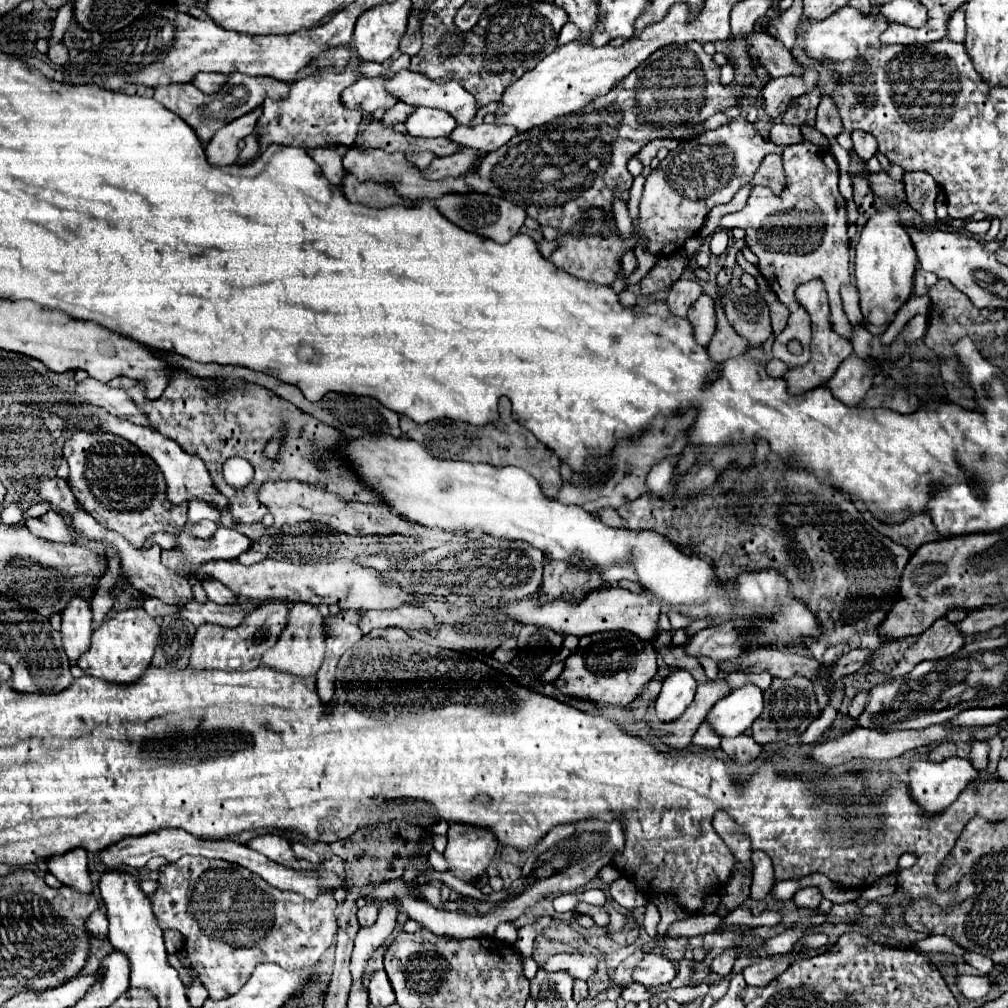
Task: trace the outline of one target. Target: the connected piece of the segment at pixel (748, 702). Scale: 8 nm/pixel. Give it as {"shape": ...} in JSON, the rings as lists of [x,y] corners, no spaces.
{"shape":[[[744,685],[720,699],[706,715],[706,723],[720,737],[738,737],[750,729],[754,719],[762,713],[762,707],[762,691],[756,685]]]}

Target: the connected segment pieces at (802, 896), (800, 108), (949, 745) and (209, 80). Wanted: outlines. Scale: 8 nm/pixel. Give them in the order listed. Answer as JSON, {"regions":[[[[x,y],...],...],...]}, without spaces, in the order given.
{"regions":[[[[806,887],[806,889],[800,889],[796,895],[794,895],[794,903],[796,907],[800,909],[818,909],[820,901],[822,901],[822,893],[818,887]]],[[[814,87],[808,95],[794,99],[782,117],[786,125],[816,125],[816,107],[820,103],[820,87]]],[[[952,741],[938,743],[938,745],[936,745],[936,749],[931,752],[931,756],[935,762],[942,762],[944,759],[950,759],[950,757],[954,757],[954,755],[956,755],[956,745],[954,745]]],[[[200,73],[196,75],[196,79],[192,81],[202,93],[216,93],[220,91],[220,87],[228,81],[228,75],[220,75],[220,73]]]]}

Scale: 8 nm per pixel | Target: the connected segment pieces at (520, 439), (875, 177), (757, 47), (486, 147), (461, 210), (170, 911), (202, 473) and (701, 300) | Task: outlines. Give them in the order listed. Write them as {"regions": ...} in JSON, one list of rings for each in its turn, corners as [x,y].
{"regions":[[[[506,397],[500,399],[498,411],[500,411],[500,419],[494,421],[494,423],[488,423],[484,427],[474,427],[474,425],[468,425],[464,421],[450,421],[450,419],[430,421],[430,423],[418,425],[412,419],[408,419],[406,415],[402,415],[400,417],[400,429],[402,429],[404,437],[414,439],[430,455],[440,457],[440,459],[460,459],[460,461],[472,461],[472,463],[488,463],[488,465],[494,465],[494,467],[514,465],[514,467],[522,467],[526,471],[532,471],[536,475],[542,475],[542,481],[548,487],[554,489],[550,493],[550,497],[554,497],[558,493],[560,485],[562,485],[558,455],[550,447],[540,443],[526,427],[520,427],[518,421],[512,419],[510,401]]],[[[866,171],[866,179],[868,179],[868,185],[870,185],[874,195],[886,197],[886,199],[898,199],[900,203],[906,203],[904,183],[894,181],[886,171],[878,171],[878,173]]],[[[752,33],[746,41],[750,55],[758,57],[758,61],[770,73],[770,77],[788,77],[788,75],[800,77],[804,73],[802,67],[796,63],[796,59],[790,55],[790,51],[768,33]]],[[[458,125],[450,135],[448,139],[464,145],[464,147],[472,147],[472,149],[478,149],[478,151],[484,151],[484,153],[492,153],[496,149],[500,149],[502,145],[506,145],[518,131],[514,127],[498,127],[498,125],[476,125],[476,127],[470,127],[470,125]]],[[[446,193],[440,199],[432,199],[430,201],[448,221],[452,221],[454,225],[458,225],[464,231],[476,233],[480,237],[492,239],[496,243],[508,243],[514,235],[518,235],[520,227],[524,225],[526,213],[522,211],[522,207],[500,199],[500,197],[492,197],[492,195],[484,195],[484,193]]],[[[176,861],[160,869],[158,883],[158,891],[150,895],[154,915],[162,929],[178,929],[184,935],[184,949],[200,979],[206,983],[212,1001],[228,999],[238,993],[240,987],[254,973],[254,967],[260,963],[278,963],[288,971],[312,967],[334,943],[336,937],[336,899],[332,895],[320,895],[316,899],[292,895],[288,891],[274,889],[264,879],[260,879],[258,875],[250,875],[250,871],[240,865],[206,861],[200,865],[200,873],[192,873],[190,867],[182,867]]],[[[98,409],[98,419],[100,419],[100,427],[104,431],[110,431],[110,433],[116,433],[124,439],[128,439],[130,443],[136,443],[136,447],[140,447],[140,451],[148,453],[158,467],[162,467],[164,471],[164,477],[166,477],[166,485],[168,485],[168,499],[172,503],[190,503],[192,499],[200,499],[200,501],[206,501],[208,505],[212,505],[214,509],[220,511],[220,525],[222,527],[230,527],[234,529],[236,523],[232,519],[232,515],[228,513],[228,499],[224,495],[220,495],[210,479],[210,473],[204,465],[204,461],[200,461],[200,457],[196,455],[188,455],[176,441],[160,435],[158,431],[152,431],[148,427],[140,427],[140,425],[134,425],[132,421],[124,421],[124,419],[118,419],[118,417],[112,417],[108,415],[104,409]]],[[[706,293],[698,297],[698,301],[690,307],[686,319],[694,327],[694,337],[702,347],[708,347],[714,331],[716,331],[716,313],[714,313],[714,301]]]]}

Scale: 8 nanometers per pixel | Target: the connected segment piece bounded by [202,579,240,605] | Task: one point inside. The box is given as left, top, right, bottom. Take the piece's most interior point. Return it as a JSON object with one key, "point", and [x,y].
{"point":[216,591]}

